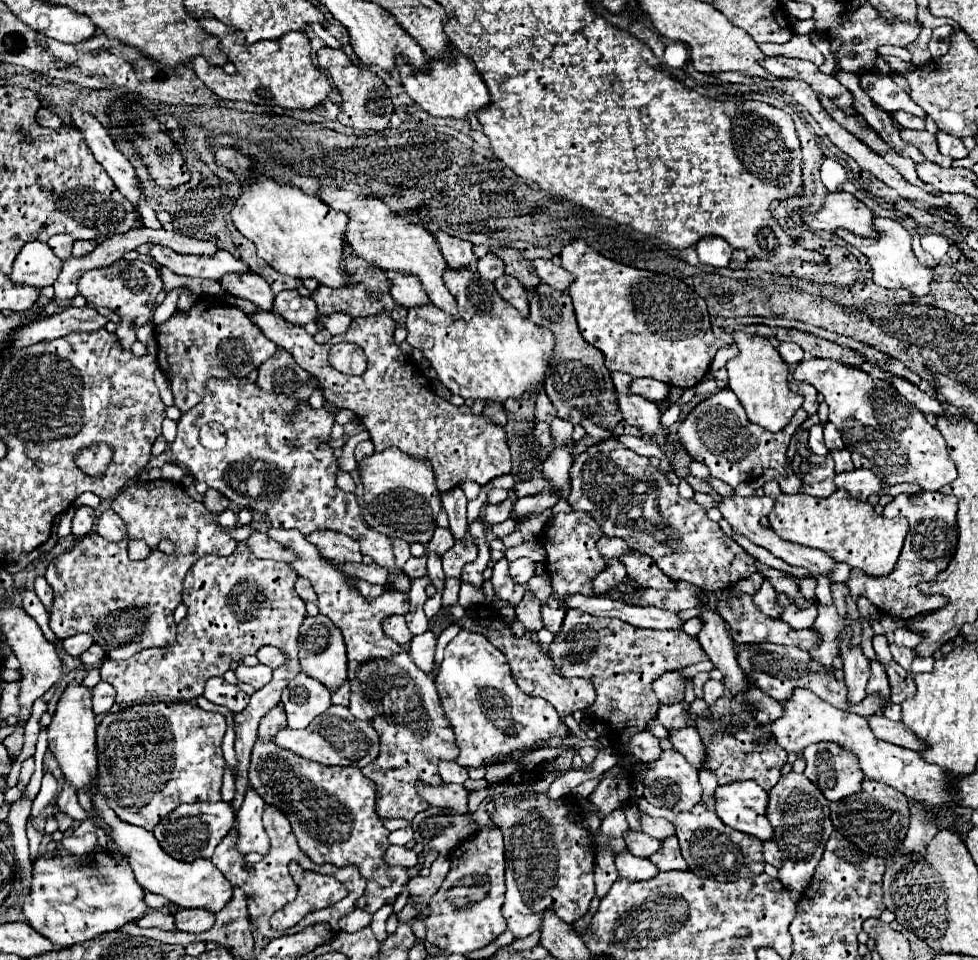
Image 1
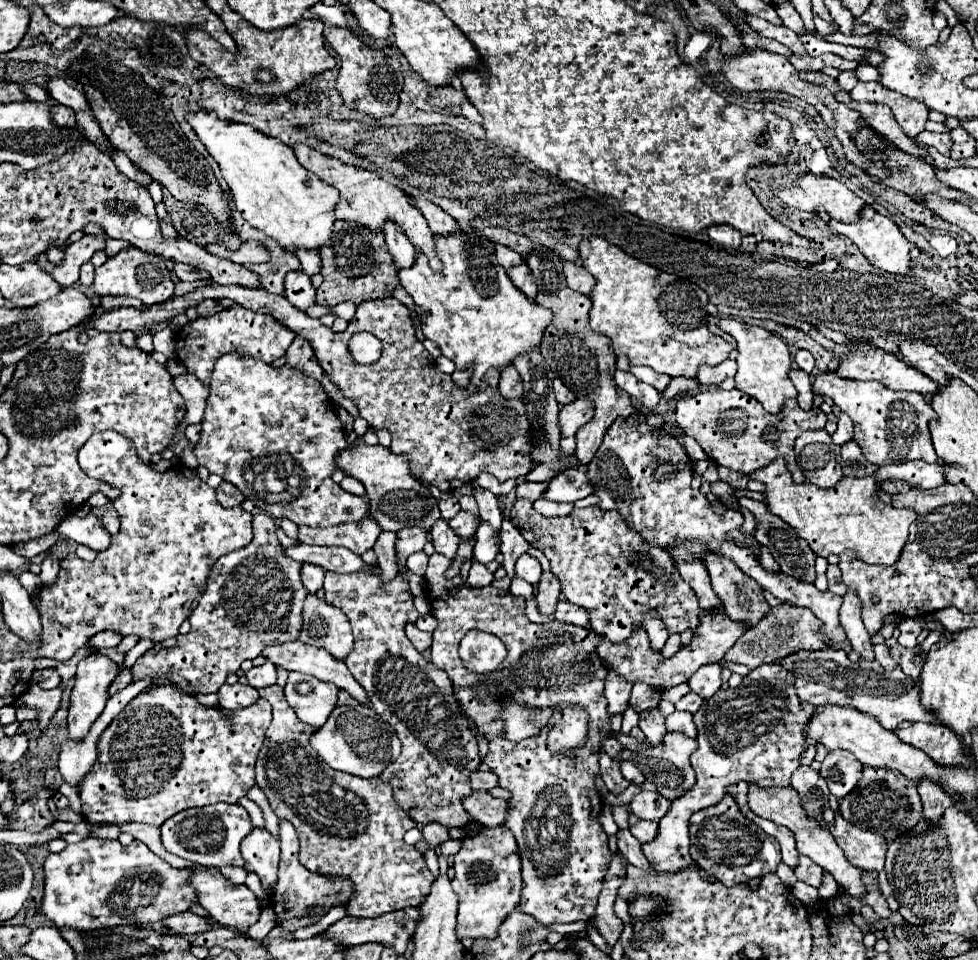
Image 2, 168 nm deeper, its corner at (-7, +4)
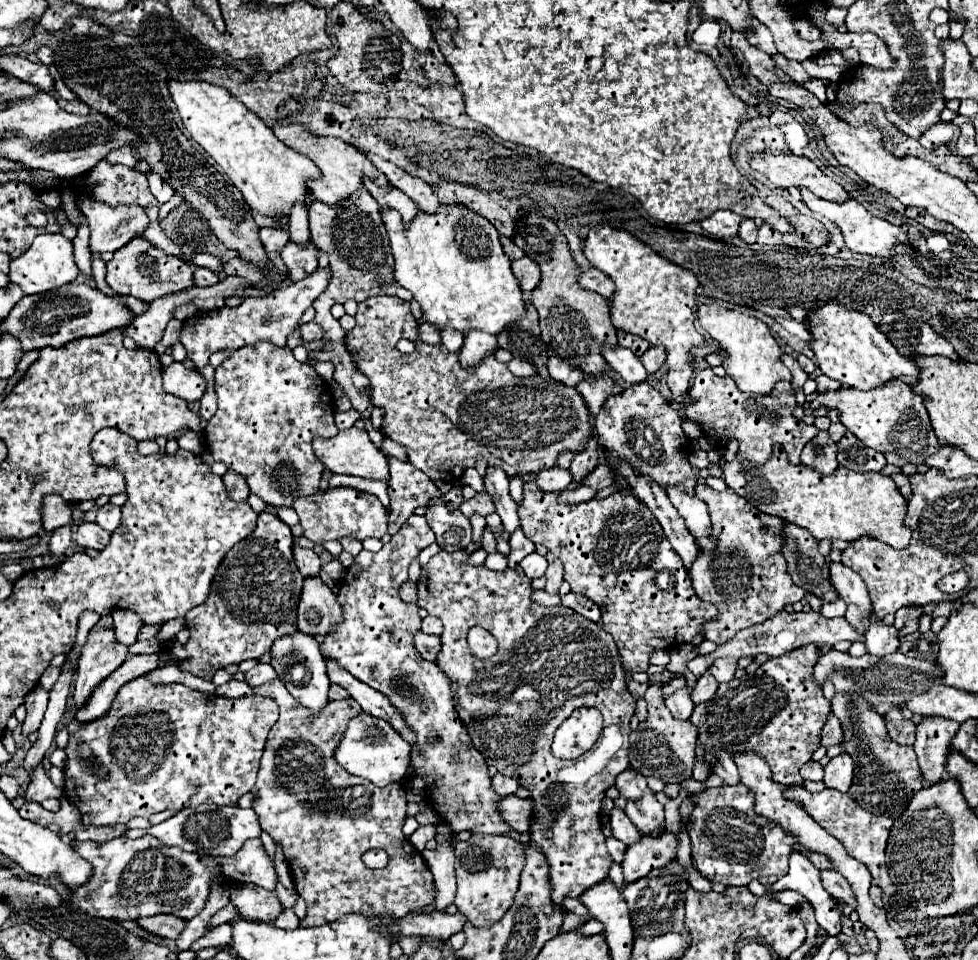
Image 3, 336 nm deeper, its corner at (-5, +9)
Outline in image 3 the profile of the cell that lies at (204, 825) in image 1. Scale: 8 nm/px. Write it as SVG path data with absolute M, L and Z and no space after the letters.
M203 804L195 810L193 808L181 810L171 818L167 818L165 822L151 826L147 832L159 838L165 846L179 846L187 852L207 854L207 856L233 856L243 846L245 840L259 838L261 826L257 822L257 814L251 808Z

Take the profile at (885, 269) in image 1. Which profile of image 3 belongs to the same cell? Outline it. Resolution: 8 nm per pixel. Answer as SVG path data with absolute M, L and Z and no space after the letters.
M801 190L801 196L803 196L803 202L819 216L835 222L841 232L843 232L843 238L845 238L845 244L849 250L853 252L859 252L859 254L869 254L869 256L881 256L881 258L891 258L891 250L901 244L907 236L905 232L899 228L899 226L893 226L889 224L887 220L881 220L873 214L869 214L865 210L863 204L855 202L855 200L847 200L843 204L837 204L837 202L829 202L829 200L823 200L823 198L817 198L813 192L809 190Z

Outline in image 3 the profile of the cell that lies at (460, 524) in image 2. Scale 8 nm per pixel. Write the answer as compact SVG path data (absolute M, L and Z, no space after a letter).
M475 494L471 500L465 500L459 510L471 518L473 514L481 514L481 516L487 516L491 512L495 512L495 506L493 506L493 500L489 494Z

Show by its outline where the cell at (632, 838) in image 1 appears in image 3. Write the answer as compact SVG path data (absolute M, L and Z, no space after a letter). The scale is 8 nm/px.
M651 790L645 792L645 796L641 800L637 800L637 802L627 800L625 814L629 816L629 820L633 822L633 826L641 834L649 834L649 832L653 832L653 830L657 830L659 826L665 824L663 806L655 800Z

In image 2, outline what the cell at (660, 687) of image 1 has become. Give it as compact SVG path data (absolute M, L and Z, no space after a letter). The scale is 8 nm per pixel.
M713 663L713 665L703 665L703 667L699 667L693 675L691 675L691 679L687 681L689 685L691 685L691 691L693 693L697 693L697 695L701 695L701 697L705 697L705 699L709 699L709 697L713 697L713 693L715 691L719 691L719 687L721 687L721 665L719 663Z

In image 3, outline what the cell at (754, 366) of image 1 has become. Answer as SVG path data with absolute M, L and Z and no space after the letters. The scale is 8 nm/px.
M701 306L697 314L699 314L701 326L729 354L729 358L723 362L723 368L735 380L735 384L737 384L737 388L741 388L741 392L765 396L775 388L777 382L781 382L781 380L791 382L791 372L781 362L783 350L771 336L771 330L767 328L767 324L763 324L761 320L757 320L753 316L747 316L747 314L741 314L735 310L727 310L721 306Z

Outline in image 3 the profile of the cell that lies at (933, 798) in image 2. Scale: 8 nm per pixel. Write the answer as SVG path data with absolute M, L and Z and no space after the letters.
M927 716L921 724L917 724L917 738L913 748L927 786L933 786L943 780L949 744L957 728L957 722L945 720L941 716Z

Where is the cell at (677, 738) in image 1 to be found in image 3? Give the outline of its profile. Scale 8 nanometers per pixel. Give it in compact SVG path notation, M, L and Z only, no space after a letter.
M681 688L669 698L665 698L665 706L671 710L673 718L677 720L689 720L693 712L693 702L689 700L689 688Z

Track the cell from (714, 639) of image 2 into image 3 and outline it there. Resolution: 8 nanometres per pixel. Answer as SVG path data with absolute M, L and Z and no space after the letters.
M701 484L695 488L699 500L709 506L713 536L719 540L713 554L699 554L689 570L697 596L713 604L719 610L719 616L703 624L705 640L715 642L717 646L731 640L739 630L753 624L765 622L775 612L783 610L785 604L799 602L805 596L805 590L795 586L785 568L785 558L781 556L783 520L759 512L739 494L715 492L713 488Z

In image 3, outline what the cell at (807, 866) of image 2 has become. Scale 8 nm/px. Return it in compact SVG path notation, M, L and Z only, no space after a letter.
M821 870L821 884L823 888L833 896L843 900L845 904L849 904L851 908L855 908L855 900L853 900L853 892L847 884L847 880L843 880L843 876L835 870Z

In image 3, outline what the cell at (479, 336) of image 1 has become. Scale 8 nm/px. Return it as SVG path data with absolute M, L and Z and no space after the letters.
M441 206L435 214L419 212L417 220L409 228L401 224L399 212L393 210L381 210L383 222L391 240L391 250L395 256L395 280L407 288L413 298L421 306L423 320L431 326L435 326L439 332L445 328L455 328L463 336L469 330L483 330L489 334L499 334L509 324L517 322L525 316L525 300L523 290L519 286L519 280L511 272L511 260L503 254L499 232L485 220L483 216L477 216L475 212L469 212L469 208L457 206Z

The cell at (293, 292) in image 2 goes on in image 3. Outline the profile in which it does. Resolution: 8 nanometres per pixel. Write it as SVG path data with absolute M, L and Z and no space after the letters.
M289 242L281 250L281 258L287 266L287 278L291 282L299 282L305 276L311 276L317 270L317 248L309 244L307 248L299 248L297 244Z

